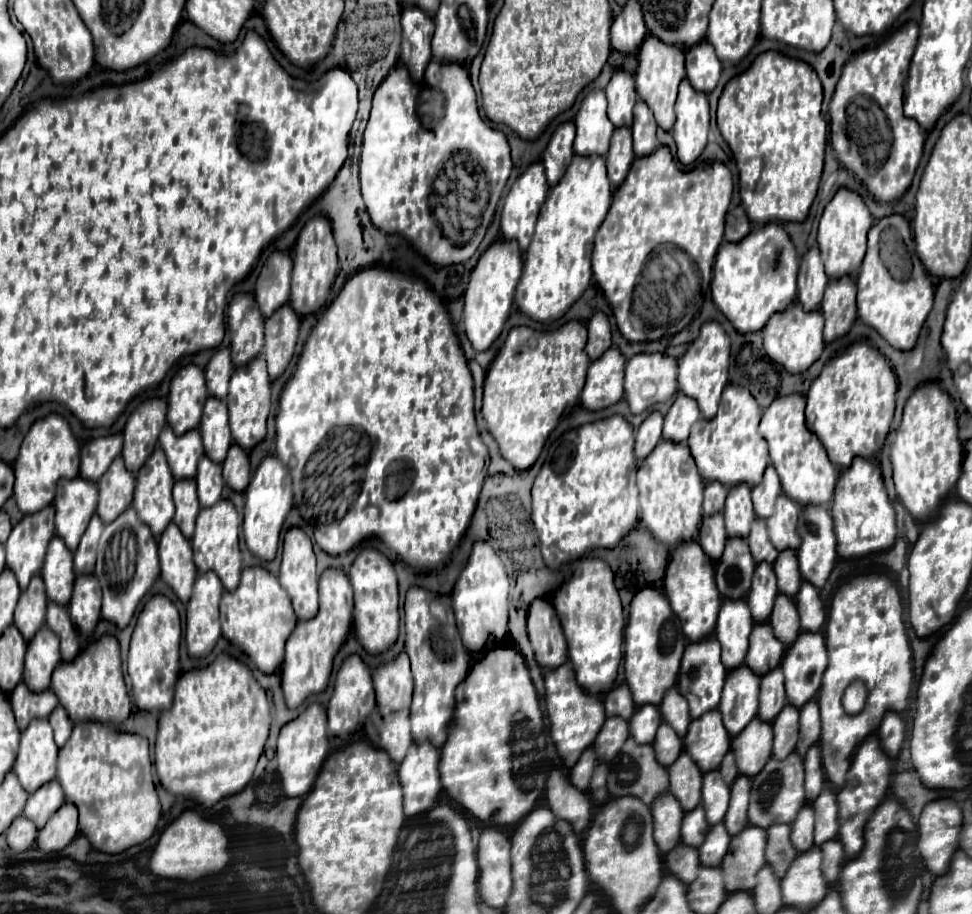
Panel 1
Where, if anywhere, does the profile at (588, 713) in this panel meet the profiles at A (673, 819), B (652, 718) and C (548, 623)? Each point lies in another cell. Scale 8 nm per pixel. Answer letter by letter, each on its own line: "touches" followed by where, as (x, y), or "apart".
A: apart
B: apart
C: touches (556, 667)

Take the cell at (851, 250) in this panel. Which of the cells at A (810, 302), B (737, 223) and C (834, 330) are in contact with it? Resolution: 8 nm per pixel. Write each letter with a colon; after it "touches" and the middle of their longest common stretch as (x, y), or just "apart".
A: touches (822, 261)
B: apart
C: touches (843, 275)

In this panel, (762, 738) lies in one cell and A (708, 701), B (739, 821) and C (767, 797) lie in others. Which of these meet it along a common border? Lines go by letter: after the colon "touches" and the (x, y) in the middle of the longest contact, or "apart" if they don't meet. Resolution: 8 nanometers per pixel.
A: apart
B: touches (745, 776)
C: touches (762, 769)

